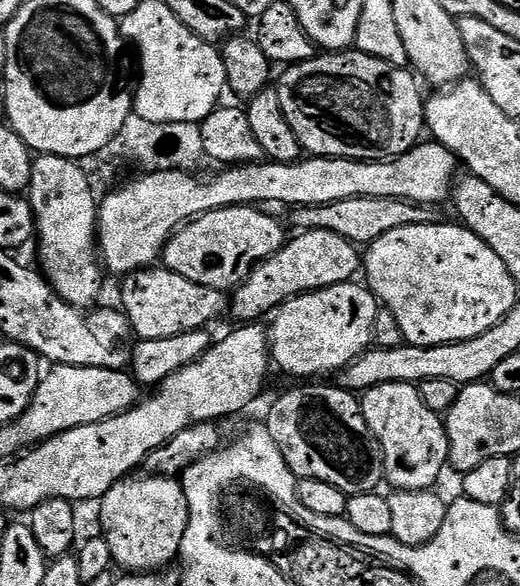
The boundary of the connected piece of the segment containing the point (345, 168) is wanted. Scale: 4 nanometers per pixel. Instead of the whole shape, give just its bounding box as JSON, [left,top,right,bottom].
[98,140,458,276]

